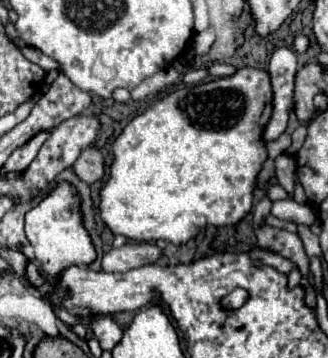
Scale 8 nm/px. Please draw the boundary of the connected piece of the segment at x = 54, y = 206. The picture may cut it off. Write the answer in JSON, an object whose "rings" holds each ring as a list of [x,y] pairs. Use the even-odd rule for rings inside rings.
{"rings":[[[61,182],[45,200],[41,200],[33,210],[27,212],[25,232],[35,250],[37,262],[41,262],[41,268],[53,278],[57,274],[61,274],[61,270],[65,270],[65,266],[89,264],[95,258],[95,248],[91,244],[87,230],[83,228],[83,216],[79,210],[77,190],[67,182]],[[71,206],[73,206],[73,214],[71,214],[71,218],[65,218],[63,212]]]}

